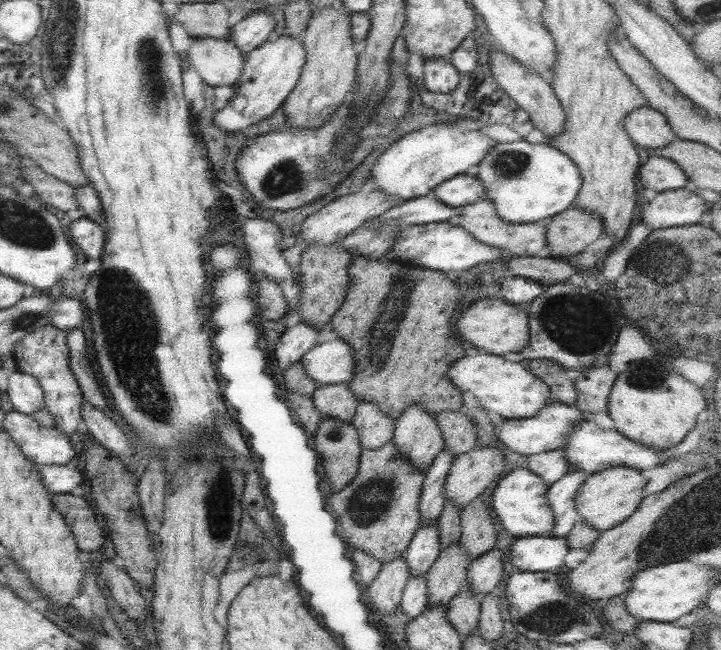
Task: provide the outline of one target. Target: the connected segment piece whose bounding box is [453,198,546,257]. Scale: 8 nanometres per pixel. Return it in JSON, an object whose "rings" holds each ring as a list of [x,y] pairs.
{"rings":[[[487,198],[477,199],[471,204],[460,207],[453,221],[469,233],[472,238],[475,238],[475,240],[482,244],[499,248],[507,257],[533,257],[535,252],[539,252],[542,248],[546,247],[545,221],[517,224],[505,223],[497,215],[495,205]]]}

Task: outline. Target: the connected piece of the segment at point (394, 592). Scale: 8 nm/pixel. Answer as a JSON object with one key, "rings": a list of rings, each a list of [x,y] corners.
{"rings":[[[403,554],[379,567],[377,575],[367,585],[366,590],[367,598],[372,602],[377,617],[391,615],[397,610],[408,578],[409,568]]]}

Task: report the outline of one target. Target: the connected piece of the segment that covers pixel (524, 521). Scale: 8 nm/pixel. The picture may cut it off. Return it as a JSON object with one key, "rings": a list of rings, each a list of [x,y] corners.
{"rings":[[[515,467],[496,483],[491,493],[491,510],[507,534],[517,537],[546,536],[553,526],[553,514],[547,503],[548,486],[527,468]]]}

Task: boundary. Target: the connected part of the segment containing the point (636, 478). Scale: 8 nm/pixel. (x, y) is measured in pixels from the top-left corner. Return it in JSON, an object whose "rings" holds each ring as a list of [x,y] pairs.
{"rings":[[[618,466],[603,469],[585,477],[579,484],[579,490],[575,492],[575,511],[583,522],[598,531],[613,528],[635,512],[643,497],[645,482],[639,471],[632,468]]]}

